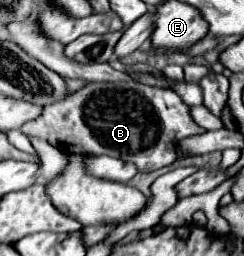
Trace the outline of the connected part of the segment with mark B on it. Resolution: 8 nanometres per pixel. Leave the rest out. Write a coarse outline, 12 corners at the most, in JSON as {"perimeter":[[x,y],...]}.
{"perimeter":[[92,82],[20,132],[152,172],[204,130],[172,90]]}

